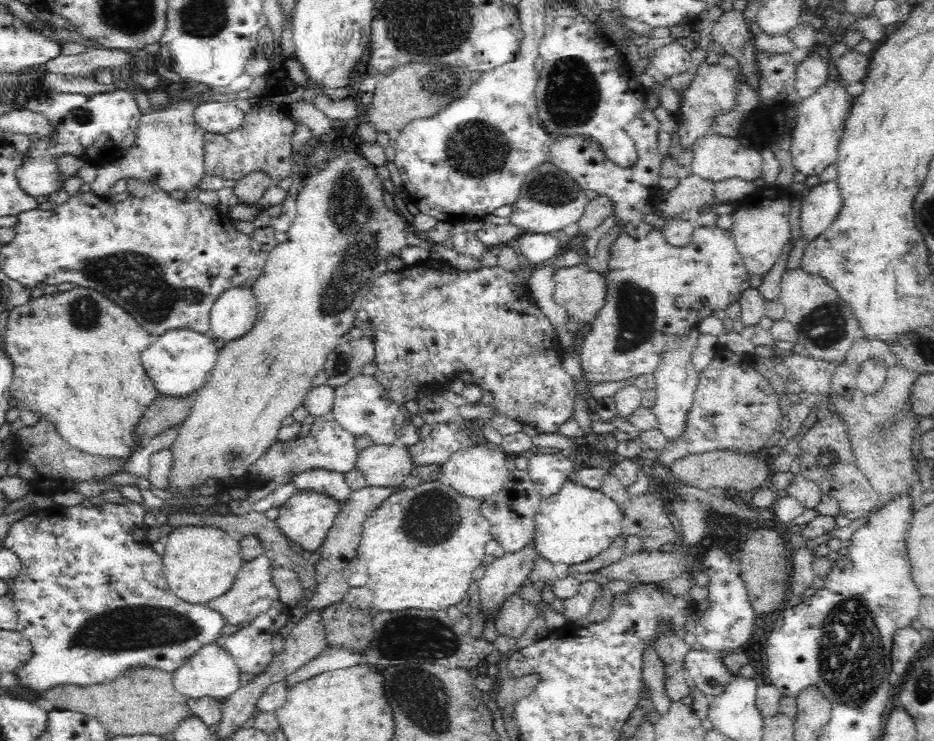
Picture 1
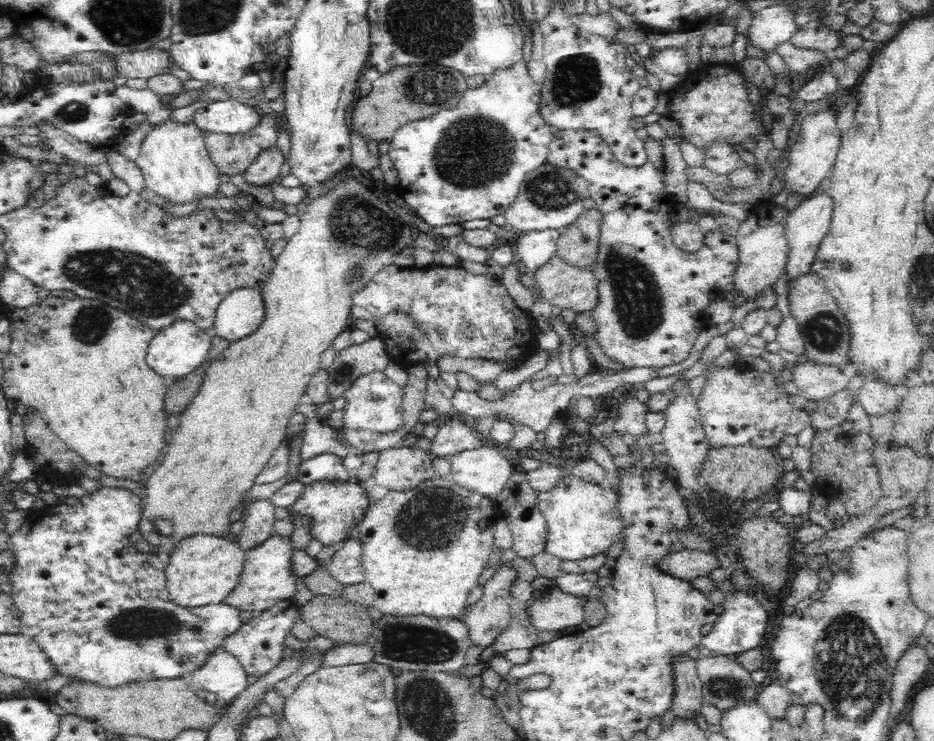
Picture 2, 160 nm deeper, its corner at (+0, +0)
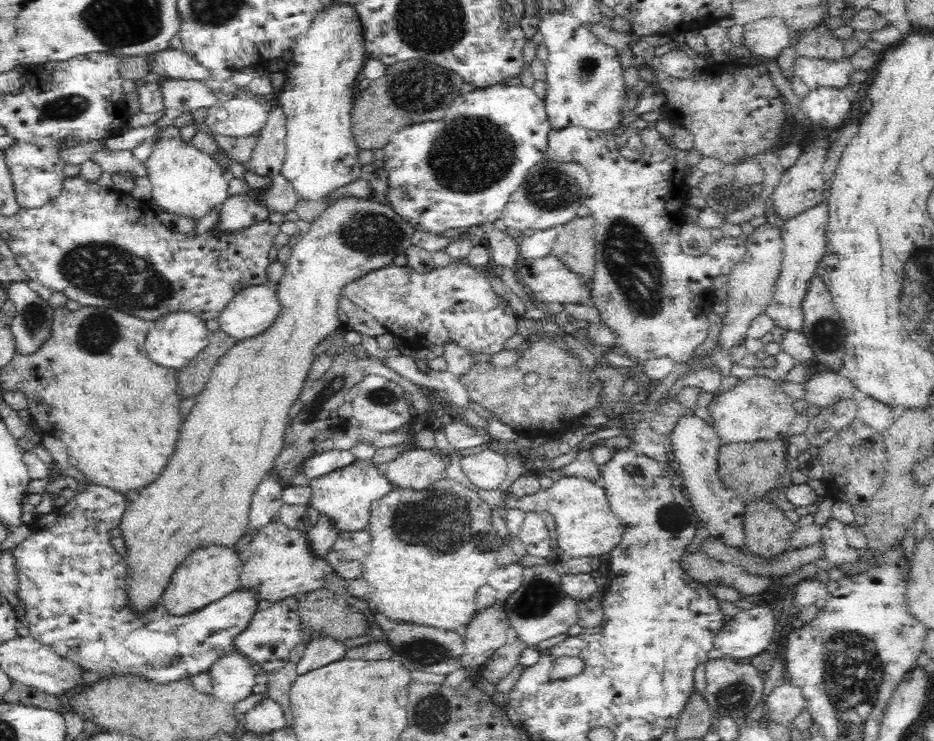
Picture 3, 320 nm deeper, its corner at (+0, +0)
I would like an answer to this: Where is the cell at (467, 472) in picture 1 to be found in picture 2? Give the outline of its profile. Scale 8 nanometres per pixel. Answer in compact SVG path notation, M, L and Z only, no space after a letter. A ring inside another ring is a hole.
M481 446L453 454L448 458L450 480L492 500L500 494L516 467L497 447Z

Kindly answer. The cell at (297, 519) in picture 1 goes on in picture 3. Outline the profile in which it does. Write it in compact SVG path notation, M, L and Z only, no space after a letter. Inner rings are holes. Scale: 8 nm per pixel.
M355 459L352 464L344 468L315 478L309 487L311 488L309 505L320 514L330 517L330 521L336 525L340 533L366 529L370 520L371 504L393 489L390 479L384 473L384 468L376 465L371 459Z

